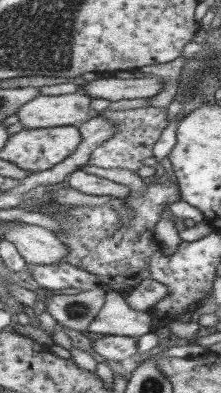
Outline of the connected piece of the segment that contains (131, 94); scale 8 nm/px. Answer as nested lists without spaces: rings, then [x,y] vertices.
[[[144,75],[143,78],[121,79],[116,77],[98,78],[80,87],[78,92],[86,93],[93,98],[124,101],[133,99],[136,102],[146,101],[162,91],[164,82],[158,76]]]

